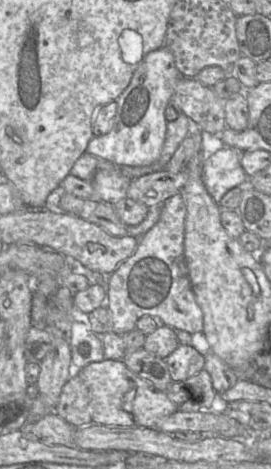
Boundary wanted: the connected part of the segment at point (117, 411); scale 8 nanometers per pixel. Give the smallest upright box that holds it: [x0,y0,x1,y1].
[79,359,178,428]

